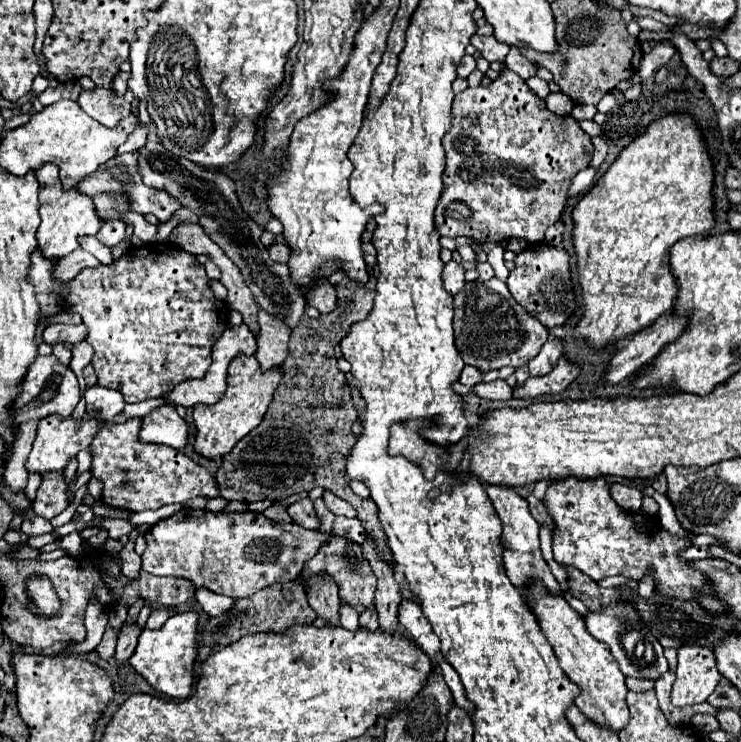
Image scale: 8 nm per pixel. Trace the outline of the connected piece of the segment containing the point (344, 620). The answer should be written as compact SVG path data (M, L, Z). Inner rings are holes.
M341 605L341 627L349 629L349 631L357 631L359 629L359 615L347 607L347 605Z

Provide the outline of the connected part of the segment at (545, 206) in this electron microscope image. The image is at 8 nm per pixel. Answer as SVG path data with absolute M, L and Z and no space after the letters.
M503 67L499 77L487 87L467 87L455 95L451 109L453 125L443 137L447 153L443 171L443 193L435 209L435 227L443 237L469 237L477 243L525 239L529 245L541 243L549 225L555 225L567 205L573 177L589 167L593 157L591 137L569 117L551 113L525 81Z

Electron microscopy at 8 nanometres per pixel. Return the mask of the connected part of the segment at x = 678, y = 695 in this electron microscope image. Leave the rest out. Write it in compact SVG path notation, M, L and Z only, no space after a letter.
M687 645L677 649L679 665L671 701L675 707L687 707L707 701L721 675L715 667L715 655L707 647Z

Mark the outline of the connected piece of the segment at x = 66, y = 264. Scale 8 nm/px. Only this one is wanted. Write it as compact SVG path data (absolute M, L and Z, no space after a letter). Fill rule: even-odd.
M75 249L73 253L69 253L67 257L63 257L61 261L59 261L59 267L55 267L57 271L55 273L59 273L59 279L61 281L69 281L73 275L77 275L81 269L85 269L85 267L95 267L99 261L93 257L93 255L89 255L87 251L83 251L83 249Z

